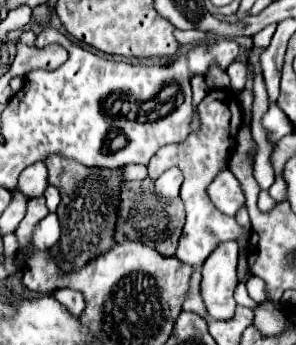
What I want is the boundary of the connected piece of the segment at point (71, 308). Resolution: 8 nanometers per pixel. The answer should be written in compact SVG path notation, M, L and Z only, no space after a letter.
M56 290L54 298L74 316L80 316L84 310L84 296L76 290Z

